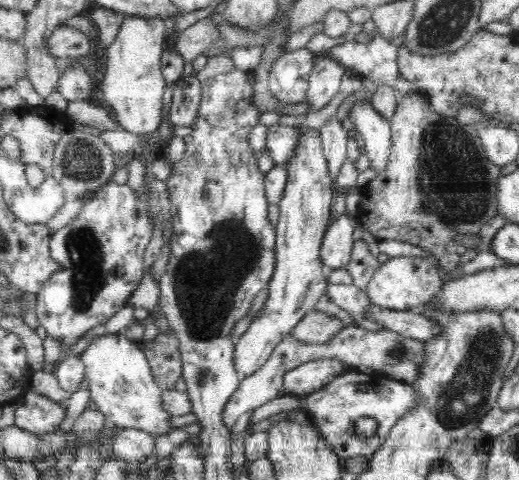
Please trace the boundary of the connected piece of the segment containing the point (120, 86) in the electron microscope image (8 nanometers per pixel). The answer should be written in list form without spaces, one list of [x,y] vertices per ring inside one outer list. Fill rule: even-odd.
[[[127,16],[115,41],[107,47],[105,71],[99,77],[104,100],[115,111],[119,127],[137,134],[150,136],[165,119],[163,116],[163,91],[166,83],[161,69],[161,58],[168,45],[164,21],[141,16]]]

